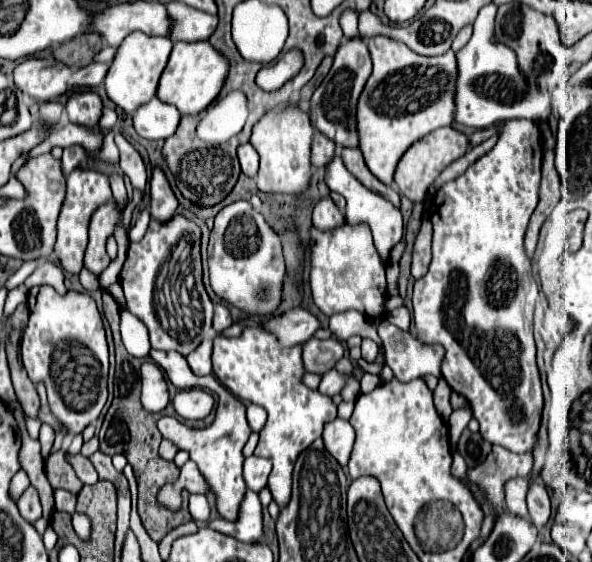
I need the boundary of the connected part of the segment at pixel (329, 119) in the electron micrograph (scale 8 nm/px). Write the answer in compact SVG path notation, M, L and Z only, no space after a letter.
M360 37L346 41L338 47L330 73L312 95L312 101L310 101L312 125L320 133L324 133L328 139L336 141L336 147L338 145L358 147L360 137L358 137L358 127L356 127L356 107L358 107L358 97L362 93L362 87L366 85L370 77L370 71L372 71L372 61L370 61L366 43Z

